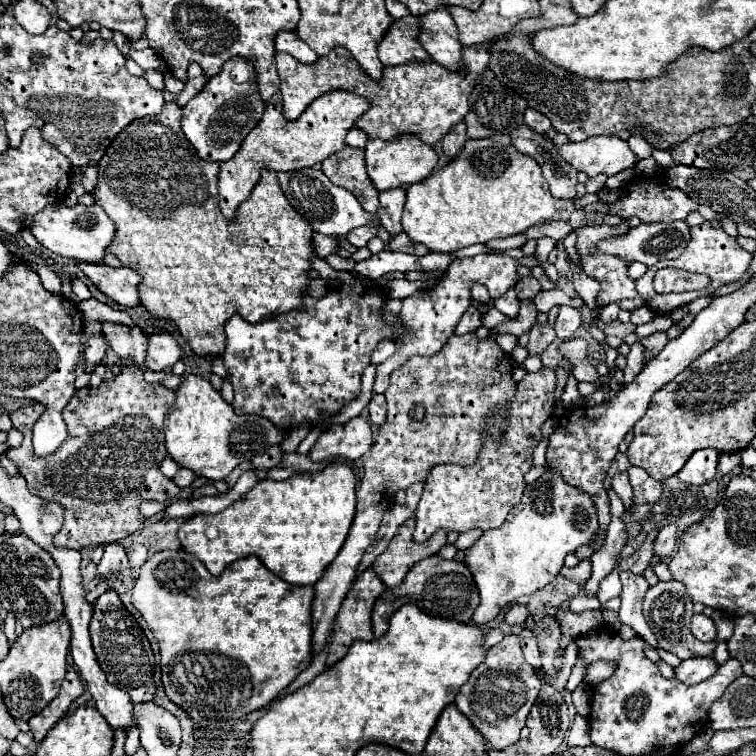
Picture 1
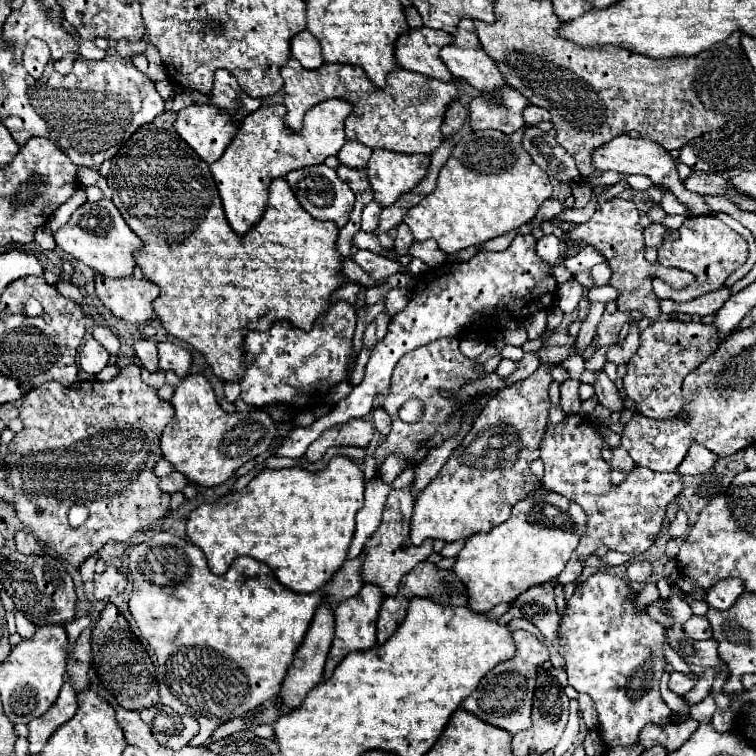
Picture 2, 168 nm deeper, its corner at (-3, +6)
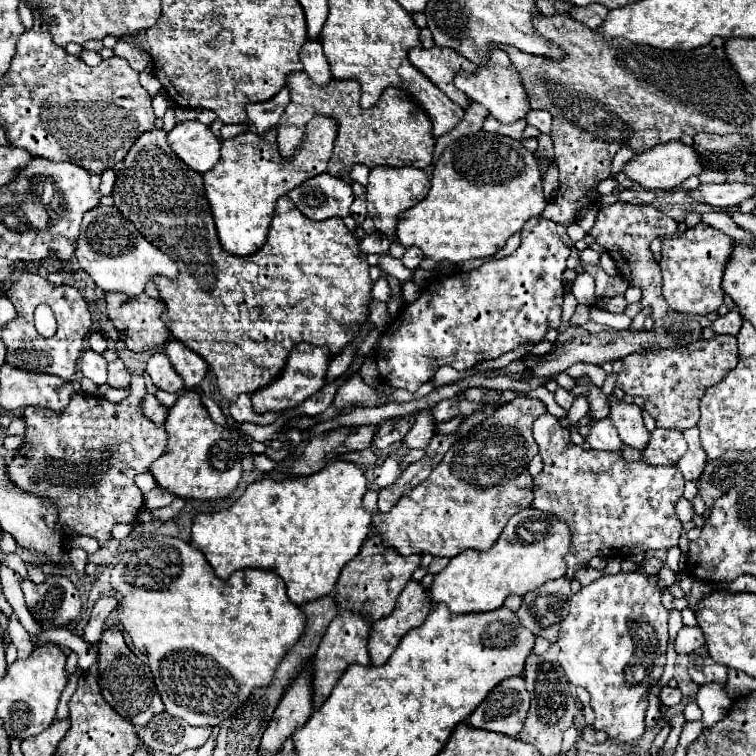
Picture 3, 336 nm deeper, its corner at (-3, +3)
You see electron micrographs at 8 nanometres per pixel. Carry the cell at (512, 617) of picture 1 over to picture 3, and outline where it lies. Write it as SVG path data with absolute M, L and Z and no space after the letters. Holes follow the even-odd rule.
M566 577L546 581L540 589L534 589L524 595L520 609L516 611L516 617L534 635L548 639L550 643L556 643L560 623L568 613L570 597L570 581Z

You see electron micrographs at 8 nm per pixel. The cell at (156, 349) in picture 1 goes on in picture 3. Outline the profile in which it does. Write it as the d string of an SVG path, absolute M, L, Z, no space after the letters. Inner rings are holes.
M170 339L166 343L164 353L170 359L170 363L174 365L174 371L182 377L186 389L194 389L200 385L200 381L204 379L204 375L208 371L208 365L198 353L194 353L192 349L188 349L186 345L182 345L176 339Z

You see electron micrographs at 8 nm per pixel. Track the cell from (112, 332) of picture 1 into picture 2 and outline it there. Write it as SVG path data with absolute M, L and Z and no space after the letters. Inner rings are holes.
M136 340L134 342L134 352L140 358L142 366L150 372L160 372L158 366L158 352L156 352L156 342L152 340Z

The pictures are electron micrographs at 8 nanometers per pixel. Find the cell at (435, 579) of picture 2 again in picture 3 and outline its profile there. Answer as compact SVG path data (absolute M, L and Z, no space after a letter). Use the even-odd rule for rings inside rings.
M410 579L404 591L398 595L398 611L378 619L372 625L372 633L368 639L372 665L382 665L392 655L404 633L424 623L430 609L432 609L430 593L422 587L420 581Z

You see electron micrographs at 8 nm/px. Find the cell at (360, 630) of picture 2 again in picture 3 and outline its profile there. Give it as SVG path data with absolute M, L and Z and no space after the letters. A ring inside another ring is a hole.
M342 611L334 617L330 627L326 629L322 643L318 647L316 659L314 659L314 707L322 705L326 697L330 695L332 687L340 679L340 675L346 671L348 665L360 663L360 665L370 665L370 655L368 655L368 637L370 637L372 621L368 617L362 617L362 613L350 613Z

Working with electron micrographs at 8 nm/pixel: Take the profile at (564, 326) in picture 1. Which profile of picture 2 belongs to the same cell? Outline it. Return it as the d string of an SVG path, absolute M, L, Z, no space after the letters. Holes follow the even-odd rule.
M570 280L566 284L560 284L556 290L556 304L562 312L570 314L578 308L578 302L584 296L584 286L578 280Z

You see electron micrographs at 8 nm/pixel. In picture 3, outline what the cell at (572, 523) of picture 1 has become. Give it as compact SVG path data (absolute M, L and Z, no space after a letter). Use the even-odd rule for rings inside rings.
M528 507L520 513L516 513L508 525L504 527L504 531L500 533L498 541L492 545L490 551L474 551L468 549L464 553L460 553L458 557L450 559L448 567L444 571L440 571L430 587L430 595L434 603L446 603L450 613L482 613L482 611L494 611L498 607L502 607L504 599L510 595L524 595L532 589L538 589L540 585L544 585L544 581L550 579L560 579L566 573L566 553L570 551L570 527L564 519L554 517L552 513L544 513L540 509Z

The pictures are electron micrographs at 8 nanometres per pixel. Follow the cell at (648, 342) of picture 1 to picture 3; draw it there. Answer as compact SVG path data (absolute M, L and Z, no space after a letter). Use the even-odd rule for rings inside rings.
M714 335L710 341L700 339L692 345L674 349L646 349L646 353L632 353L624 359L616 387L620 387L626 395L640 395L644 399L644 411L654 417L656 427L684 431L698 423L698 401L702 397L702 389L720 381L730 367L736 365L736 361L738 347L734 335Z

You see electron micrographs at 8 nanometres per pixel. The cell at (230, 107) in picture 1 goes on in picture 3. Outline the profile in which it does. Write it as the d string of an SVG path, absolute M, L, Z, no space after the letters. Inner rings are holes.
M182 121L168 133L170 147L198 173L210 171L220 159L222 141L200 121Z

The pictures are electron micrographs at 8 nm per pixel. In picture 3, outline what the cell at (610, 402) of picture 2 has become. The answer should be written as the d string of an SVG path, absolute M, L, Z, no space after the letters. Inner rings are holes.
M610 395L610 421L618 429L618 435L628 447L634 447L642 451L642 445L646 443L646 437L650 435L644 427L642 411L636 405L628 405L620 401L616 395Z

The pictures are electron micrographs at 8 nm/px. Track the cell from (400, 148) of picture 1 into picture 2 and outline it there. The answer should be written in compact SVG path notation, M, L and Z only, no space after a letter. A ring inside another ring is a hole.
M374 150L366 174L372 186L374 200L382 208L392 206L402 194L412 192L426 176L430 156L426 154L398 154L390 150Z

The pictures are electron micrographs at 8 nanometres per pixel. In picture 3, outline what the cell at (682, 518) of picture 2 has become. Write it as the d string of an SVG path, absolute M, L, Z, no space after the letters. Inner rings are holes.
M682 497L682 499L678 501L678 505L676 505L676 515L678 515L678 519L680 519L682 523L692 521L692 519L694 519L694 507L692 507L692 503Z

